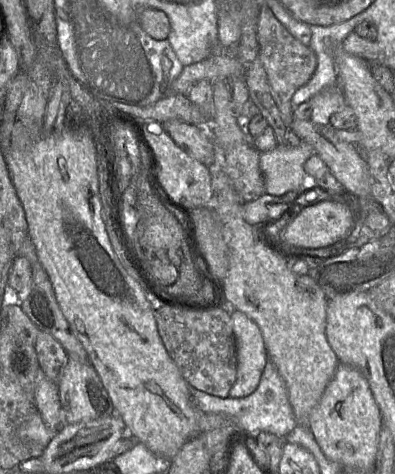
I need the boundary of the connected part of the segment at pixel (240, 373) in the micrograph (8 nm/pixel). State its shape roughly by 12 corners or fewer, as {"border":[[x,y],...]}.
{"border":[[239,310],[230,317],[237,374],[229,396],[256,390],[268,353],[261,331]]}

